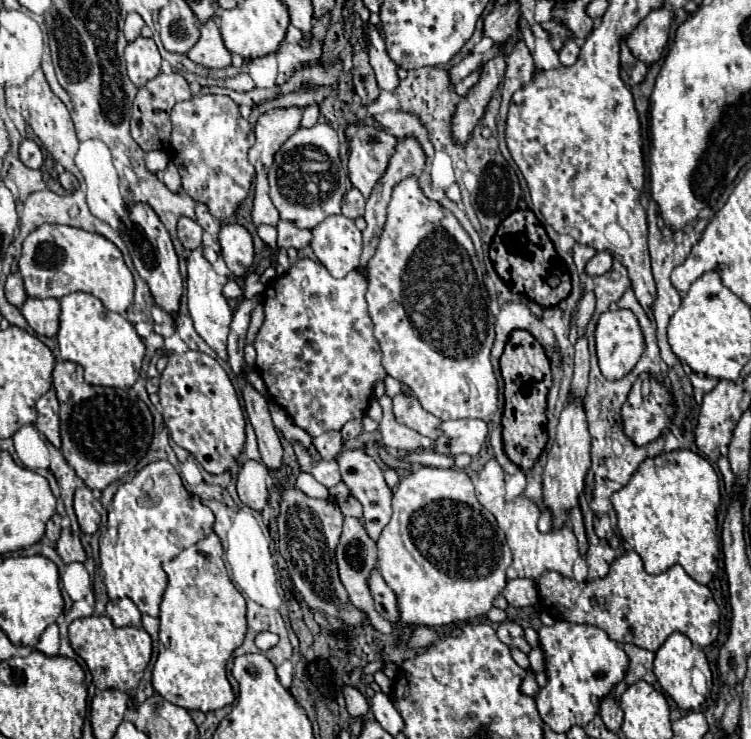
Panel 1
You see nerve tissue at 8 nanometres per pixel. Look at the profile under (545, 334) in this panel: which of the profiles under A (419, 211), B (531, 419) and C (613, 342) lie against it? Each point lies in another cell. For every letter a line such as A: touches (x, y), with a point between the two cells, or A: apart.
A: touches (494, 341)
B: touches (530, 334)
C: apart

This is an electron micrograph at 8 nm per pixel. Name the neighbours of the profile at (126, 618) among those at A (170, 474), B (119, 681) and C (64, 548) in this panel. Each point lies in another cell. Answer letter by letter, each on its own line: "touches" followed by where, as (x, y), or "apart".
A: touches (131, 601)
B: touches (120, 626)
C: apart

